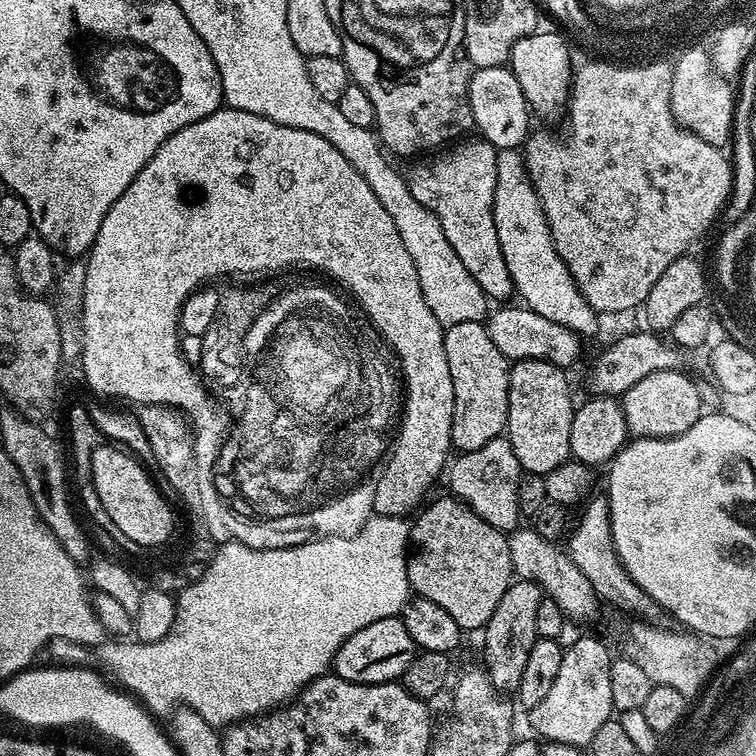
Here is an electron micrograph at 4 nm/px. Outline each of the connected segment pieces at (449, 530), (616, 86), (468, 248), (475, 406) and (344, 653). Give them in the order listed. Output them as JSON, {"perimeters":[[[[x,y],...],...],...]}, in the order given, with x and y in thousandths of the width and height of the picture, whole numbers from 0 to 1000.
{"perimeters":[[[[597,655],[569,667],[542,693],[540,776],[549,787],[585,802],[610,833],[639,832],[680,769],[672,709]]],[[[881,83],[877,90],[862,89],[854,91],[837,91],[835,94],[807,93],[804,106],[810,119],[780,119],[775,140],[762,140],[757,151],[757,175],[750,179],[737,179],[734,173],[705,173],[690,196],[693,217],[698,221],[698,234],[709,245],[709,255],[717,267],[717,278],[725,290],[728,310],[738,336],[749,347],[770,394],[780,399],[780,405],[795,415],[803,413],[831,413],[835,407],[845,409],[851,403],[854,389],[872,365],[881,358],[881,352],[911,332],[910,328],[942,295],[947,284],[958,275],[963,258],[970,258],[968,218],[964,208],[958,206],[951,194],[930,187],[915,173],[910,173],[888,149],[888,103],[890,86]]],[[[628,184],[620,190],[608,188],[587,198],[594,201],[583,200],[541,216],[545,218],[533,224],[534,239],[542,246],[542,257],[577,284],[585,310],[590,310],[595,325],[601,325],[601,336],[611,341],[611,352],[622,357],[622,368],[638,378],[647,398],[672,399],[679,396],[680,382],[675,357],[669,357],[669,341],[664,341],[664,325],[659,325],[651,276],[659,198],[643,184]]],[[[636,425],[627,426],[606,426],[606,431],[595,431],[587,435],[587,456],[590,458],[590,479],[595,479],[595,500],[601,500],[601,553],[598,554],[598,590],[599,594],[608,598],[626,598],[638,590],[643,590],[643,585],[657,581],[672,565],[672,488],[675,478],[668,472],[659,458],[646,440],[644,433]]],[[[529,815],[500,817],[500,823],[489,823],[489,828],[479,828],[474,839],[463,839],[452,849],[439,872],[438,888],[451,894],[458,902],[475,905],[516,905],[528,901],[548,876],[553,858],[548,844],[542,844],[542,833],[537,833]]]]}

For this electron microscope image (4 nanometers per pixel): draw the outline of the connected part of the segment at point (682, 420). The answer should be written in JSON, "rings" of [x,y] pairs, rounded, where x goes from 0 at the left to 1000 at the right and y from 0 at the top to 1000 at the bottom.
{"rings":[[[896,489],[893,492],[872,492],[870,495],[860,495],[854,500],[849,500],[849,505],[841,507],[839,511],[833,511],[833,516],[828,516],[823,525],[823,533],[825,537],[825,546],[828,548],[828,558],[831,560],[831,570],[837,578],[856,579],[860,582],[878,582],[884,577],[901,577],[907,569],[913,569],[913,563],[918,563],[918,558],[923,558],[929,549],[929,530],[927,530],[927,509],[921,509],[913,499],[909,497],[909,491]]]}

